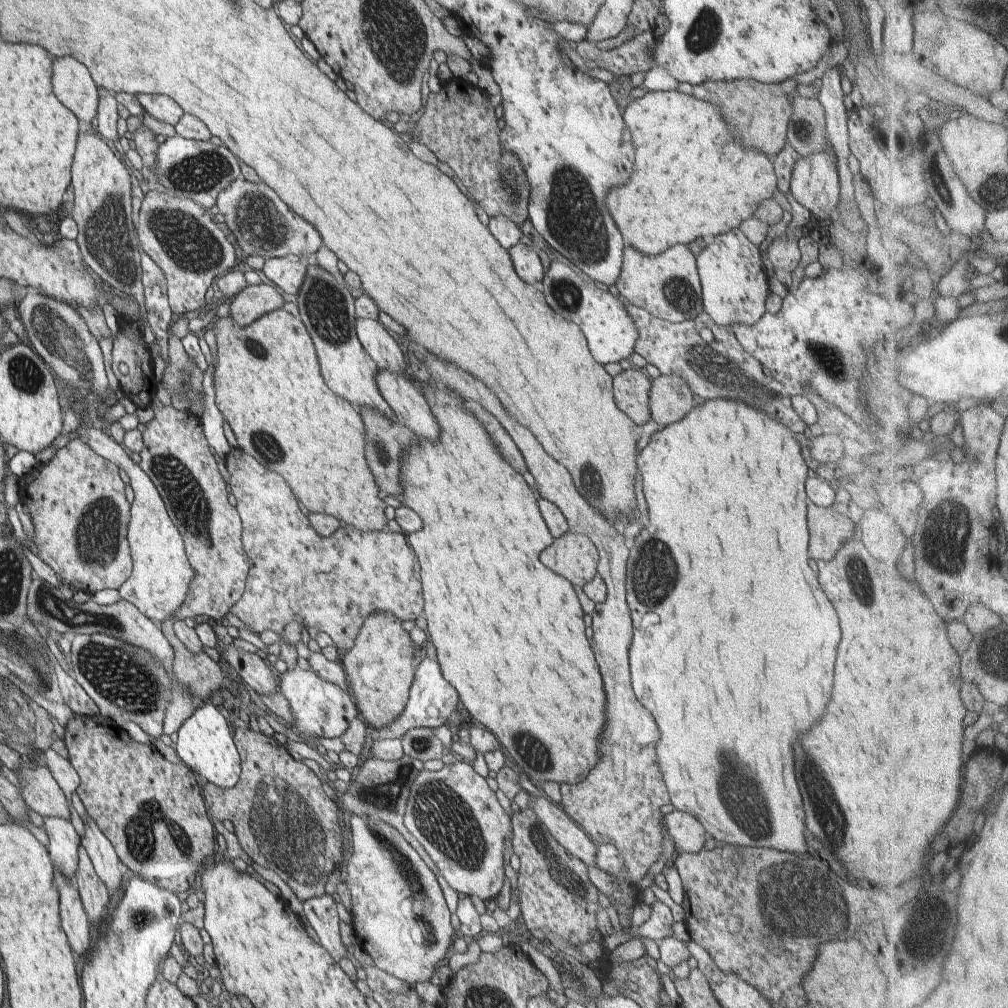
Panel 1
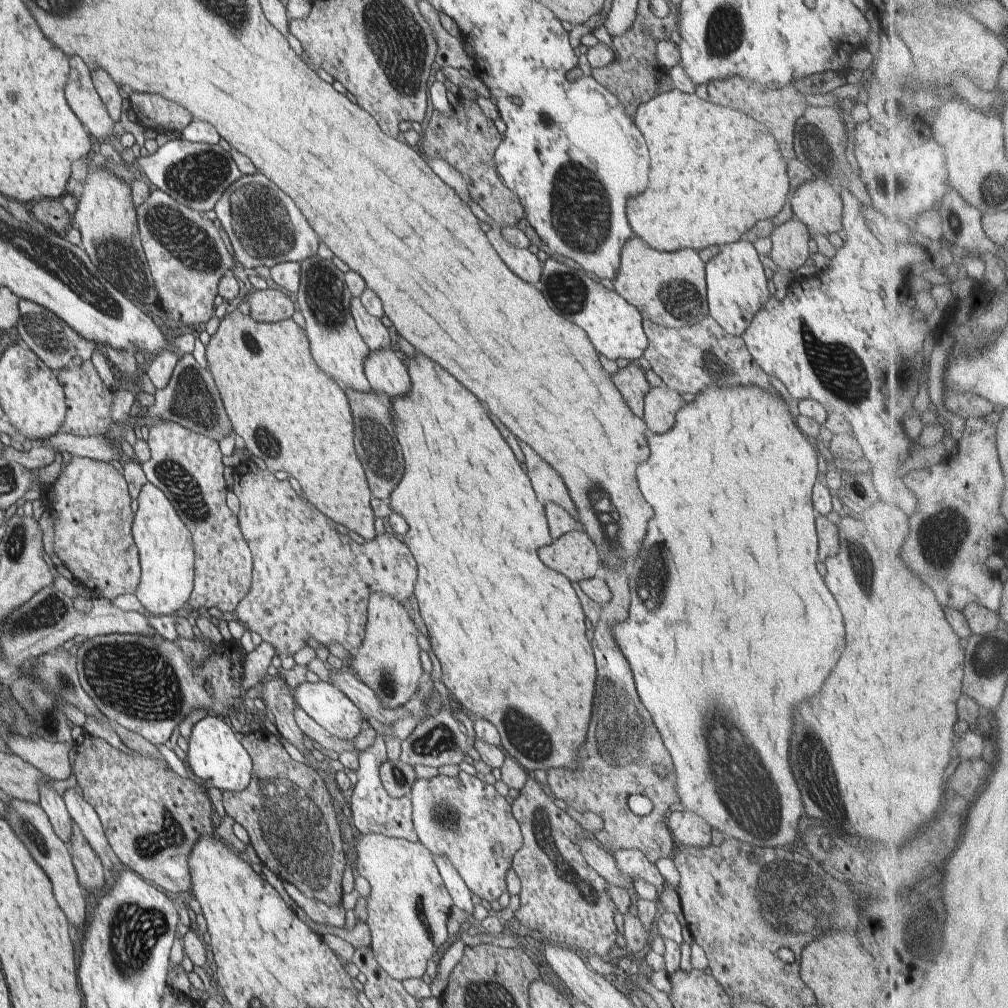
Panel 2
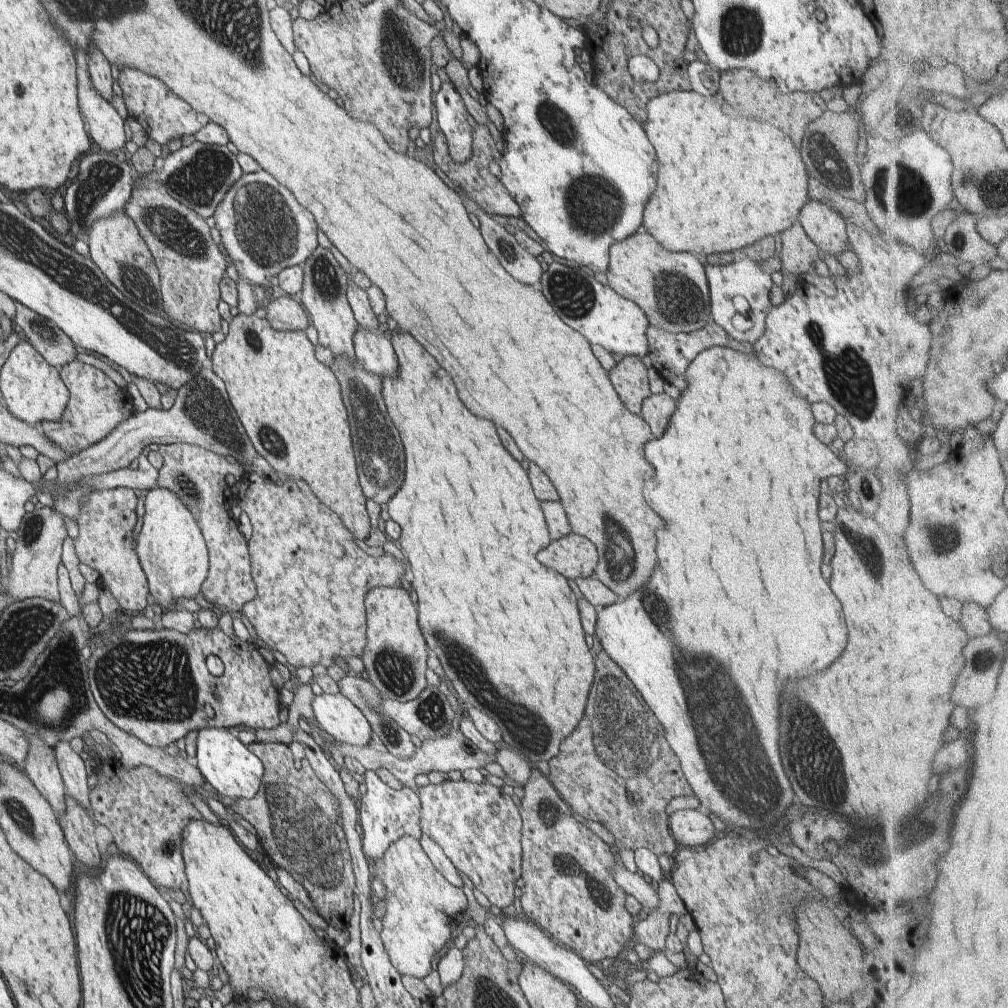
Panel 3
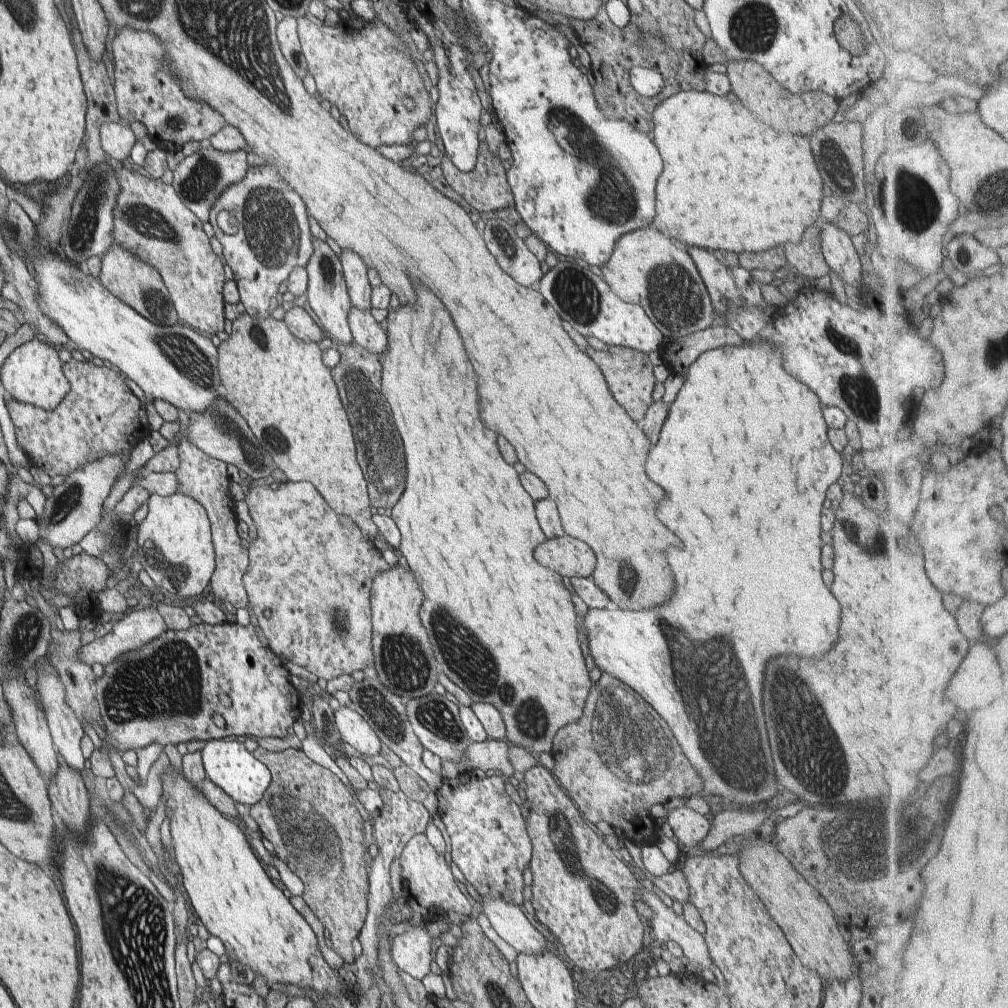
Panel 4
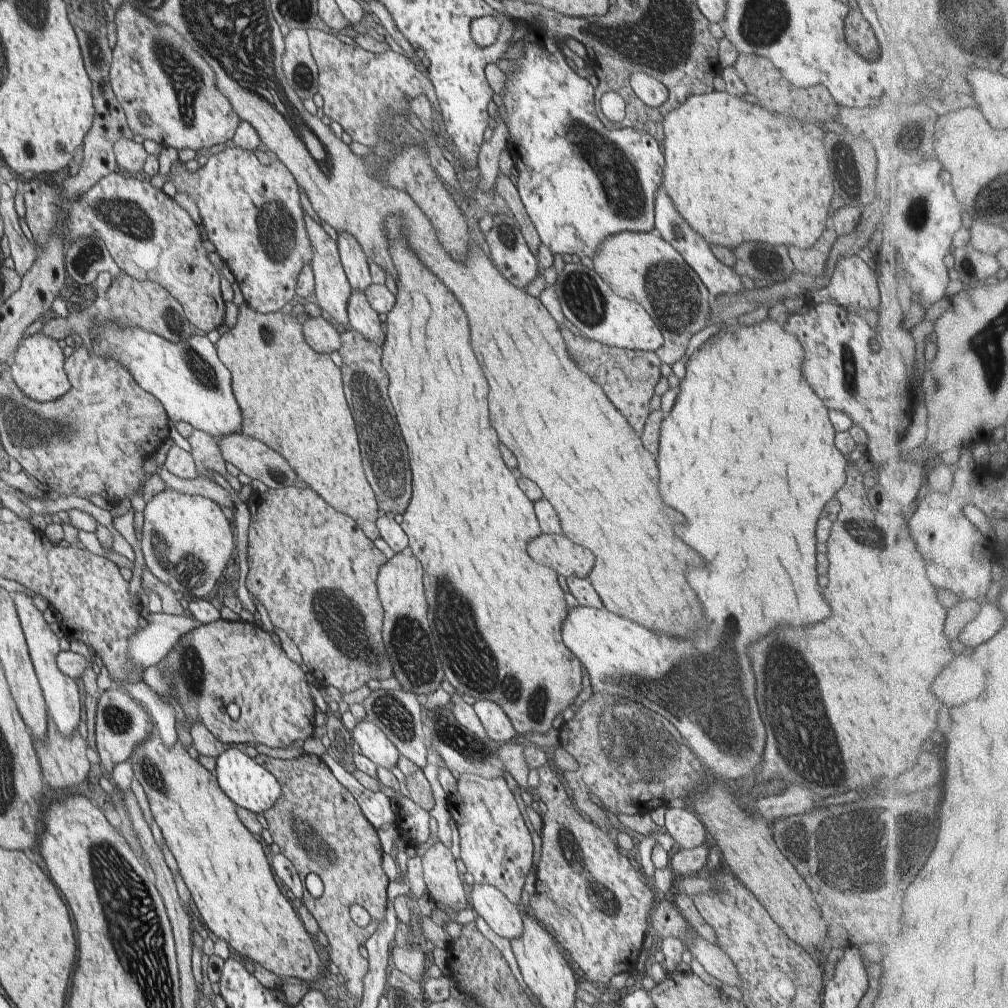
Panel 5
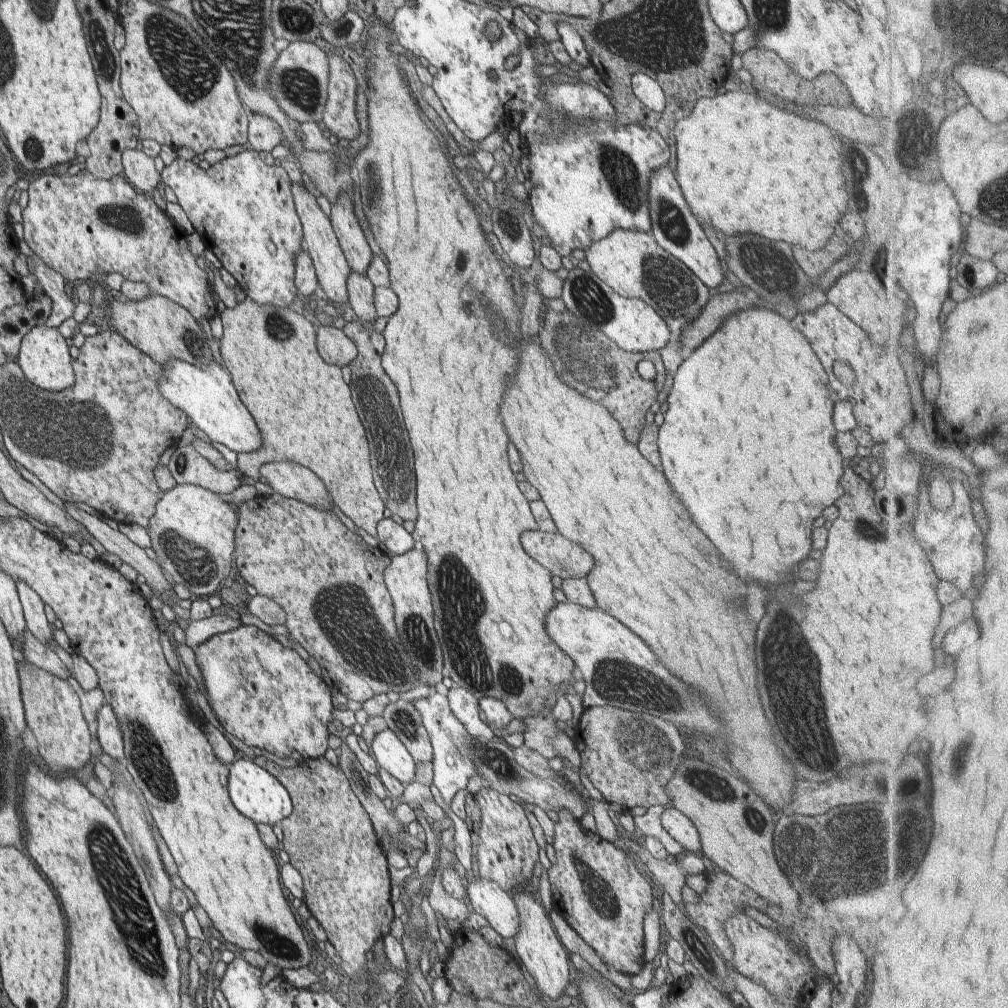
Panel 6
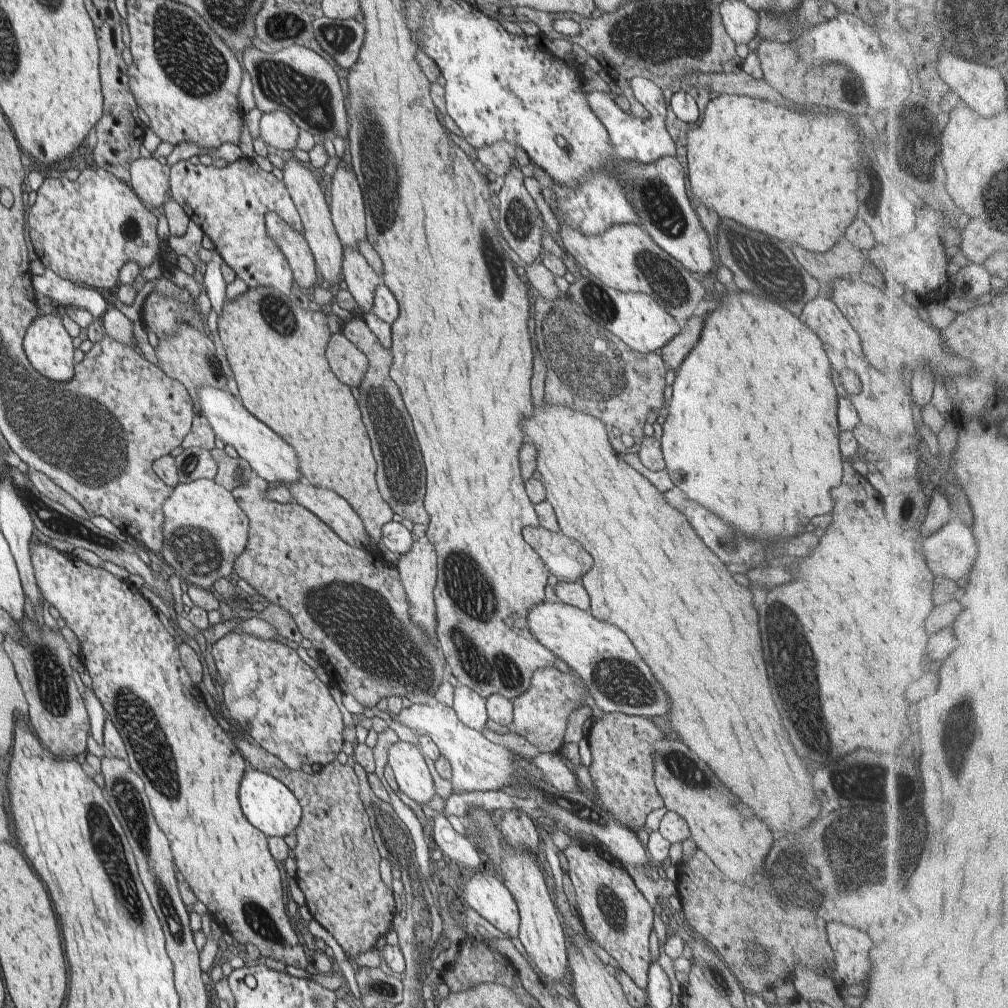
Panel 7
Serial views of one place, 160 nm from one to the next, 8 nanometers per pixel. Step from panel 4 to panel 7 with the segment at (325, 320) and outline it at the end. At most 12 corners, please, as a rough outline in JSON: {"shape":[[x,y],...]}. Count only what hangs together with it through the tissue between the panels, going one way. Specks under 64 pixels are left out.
{"shape":[[302,161],[282,182],[303,222],[320,282],[342,286],[343,244],[320,188]]}

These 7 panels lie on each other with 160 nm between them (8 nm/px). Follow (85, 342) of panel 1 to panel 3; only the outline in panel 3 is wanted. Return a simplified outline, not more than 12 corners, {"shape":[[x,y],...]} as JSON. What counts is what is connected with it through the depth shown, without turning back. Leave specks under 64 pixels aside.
{"shape":[[14,300],[16,327],[54,367],[75,360],[76,346],[48,318]]}

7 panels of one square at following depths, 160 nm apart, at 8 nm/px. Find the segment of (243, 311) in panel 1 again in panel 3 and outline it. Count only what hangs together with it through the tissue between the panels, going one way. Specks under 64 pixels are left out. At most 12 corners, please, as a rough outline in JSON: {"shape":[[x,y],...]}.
{"shape":[[289,296],[269,298],[266,320],[279,331],[304,331],[309,316]]}

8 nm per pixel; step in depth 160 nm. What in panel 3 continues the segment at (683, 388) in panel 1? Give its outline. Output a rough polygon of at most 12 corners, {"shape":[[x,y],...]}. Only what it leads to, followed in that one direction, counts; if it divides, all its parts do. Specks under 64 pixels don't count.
{"shape":[[667,393],[643,400],[640,416],[660,438],[675,411]]}

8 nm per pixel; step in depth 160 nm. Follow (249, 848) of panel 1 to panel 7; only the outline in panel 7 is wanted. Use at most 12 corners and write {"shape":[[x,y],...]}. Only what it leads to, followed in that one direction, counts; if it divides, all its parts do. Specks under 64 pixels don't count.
{"shape":[[239,740],[283,782],[306,906],[357,957],[397,920],[350,764],[312,775]]}

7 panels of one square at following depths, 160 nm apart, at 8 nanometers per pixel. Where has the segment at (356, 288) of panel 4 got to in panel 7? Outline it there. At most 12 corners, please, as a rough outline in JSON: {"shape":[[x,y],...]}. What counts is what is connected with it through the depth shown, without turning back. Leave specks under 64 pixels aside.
{"shape":[[353,167],[329,180],[330,212],[344,247],[367,238],[365,204]]}

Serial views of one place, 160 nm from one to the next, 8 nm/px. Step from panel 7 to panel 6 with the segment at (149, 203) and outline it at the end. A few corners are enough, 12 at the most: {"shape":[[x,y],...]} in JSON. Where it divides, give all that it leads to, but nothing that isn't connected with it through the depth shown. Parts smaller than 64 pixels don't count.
{"shape":[[137,149],[121,156],[123,175],[152,194],[162,182],[154,159]]}

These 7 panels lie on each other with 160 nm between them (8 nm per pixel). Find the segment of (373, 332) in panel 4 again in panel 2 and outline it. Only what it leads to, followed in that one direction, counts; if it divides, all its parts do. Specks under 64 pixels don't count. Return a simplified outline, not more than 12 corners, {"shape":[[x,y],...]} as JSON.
{"shape":[[391,348],[370,351],[363,367],[372,390],[390,399],[411,389]]}

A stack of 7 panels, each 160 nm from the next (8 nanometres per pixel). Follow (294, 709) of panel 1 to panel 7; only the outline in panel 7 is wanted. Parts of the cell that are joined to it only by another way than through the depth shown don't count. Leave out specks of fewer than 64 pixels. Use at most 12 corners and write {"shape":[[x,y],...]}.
{"shape":[[388,750],[399,790],[421,807],[436,794],[420,750]]}

